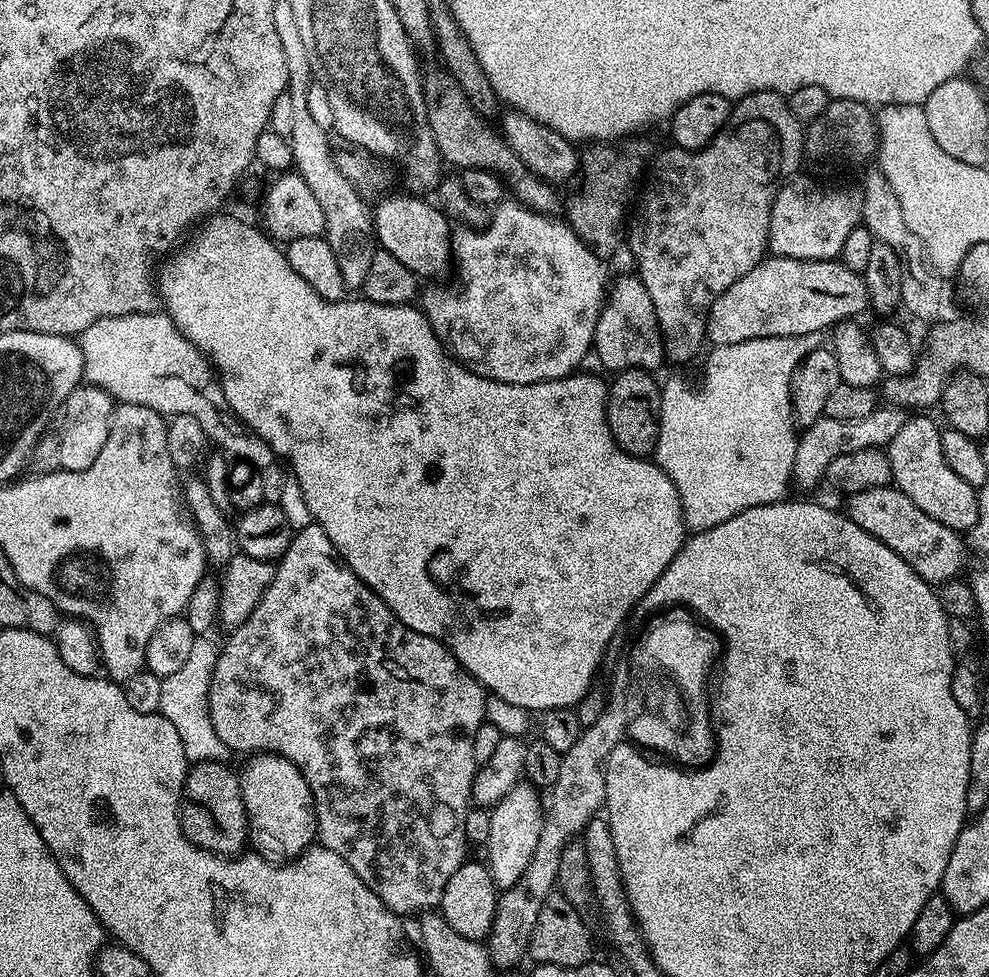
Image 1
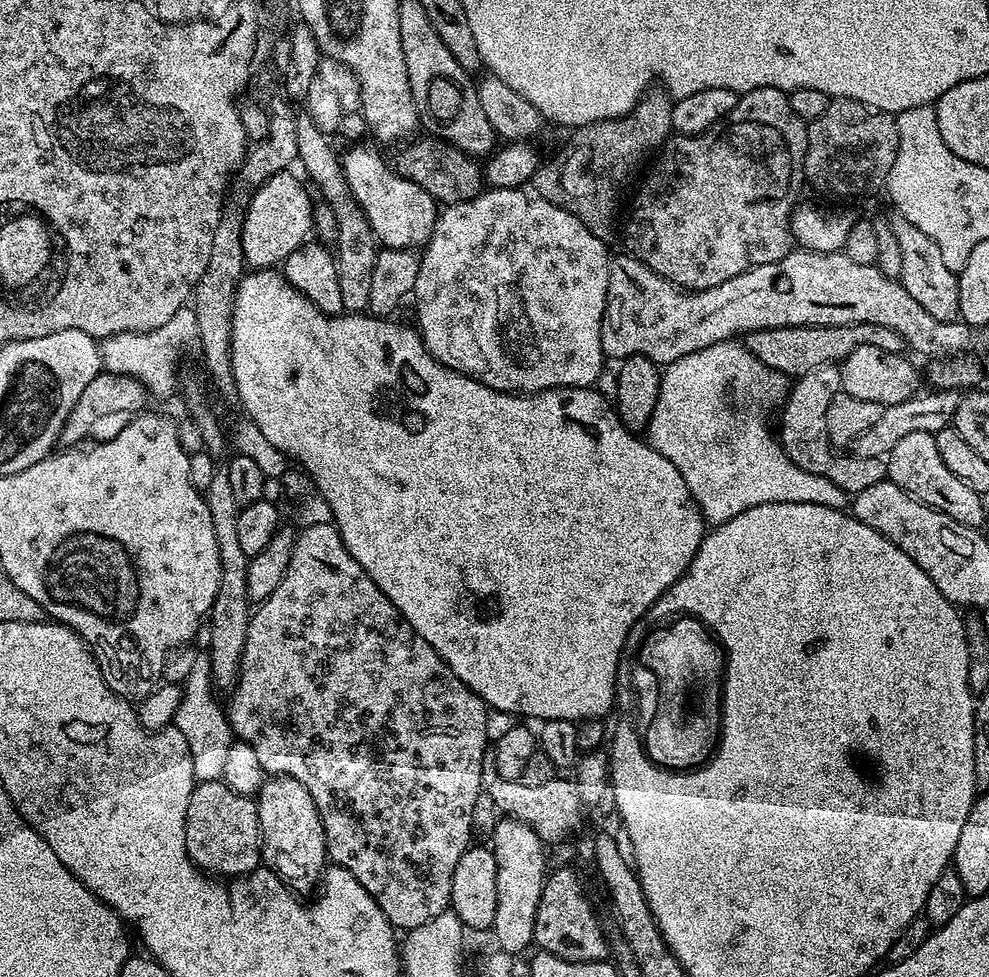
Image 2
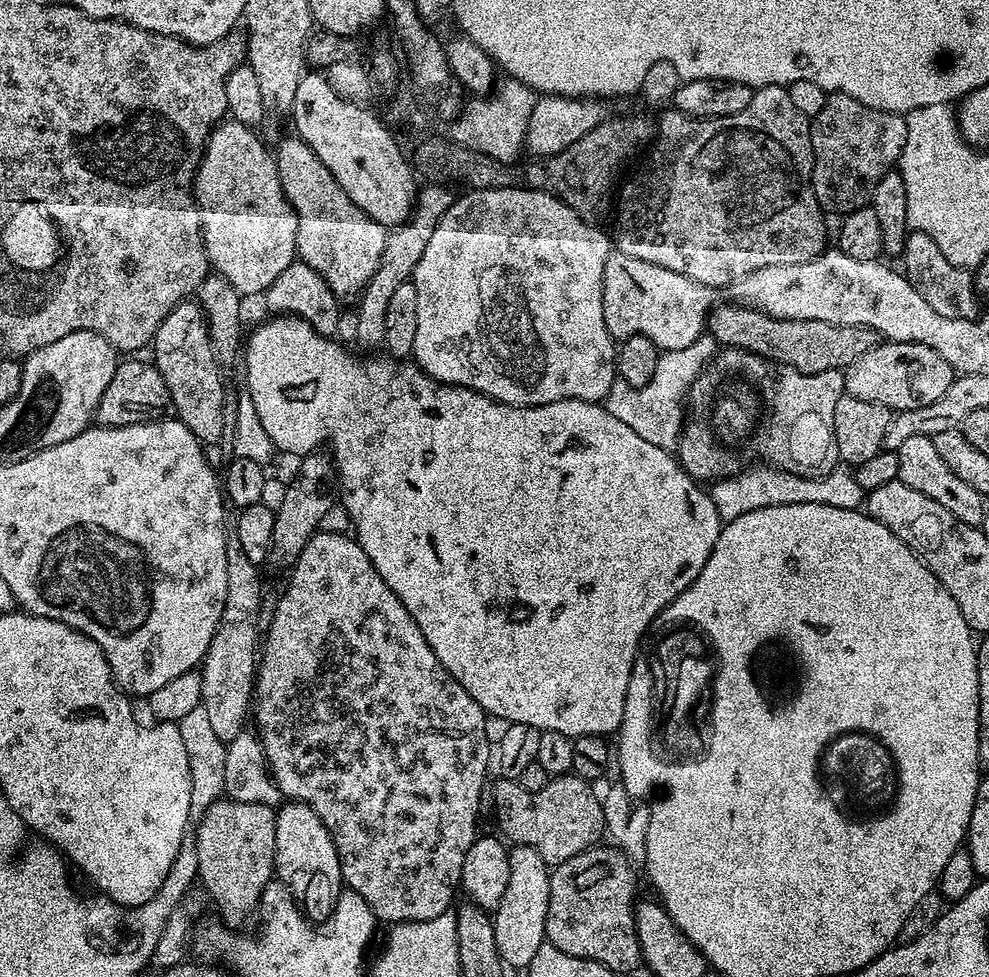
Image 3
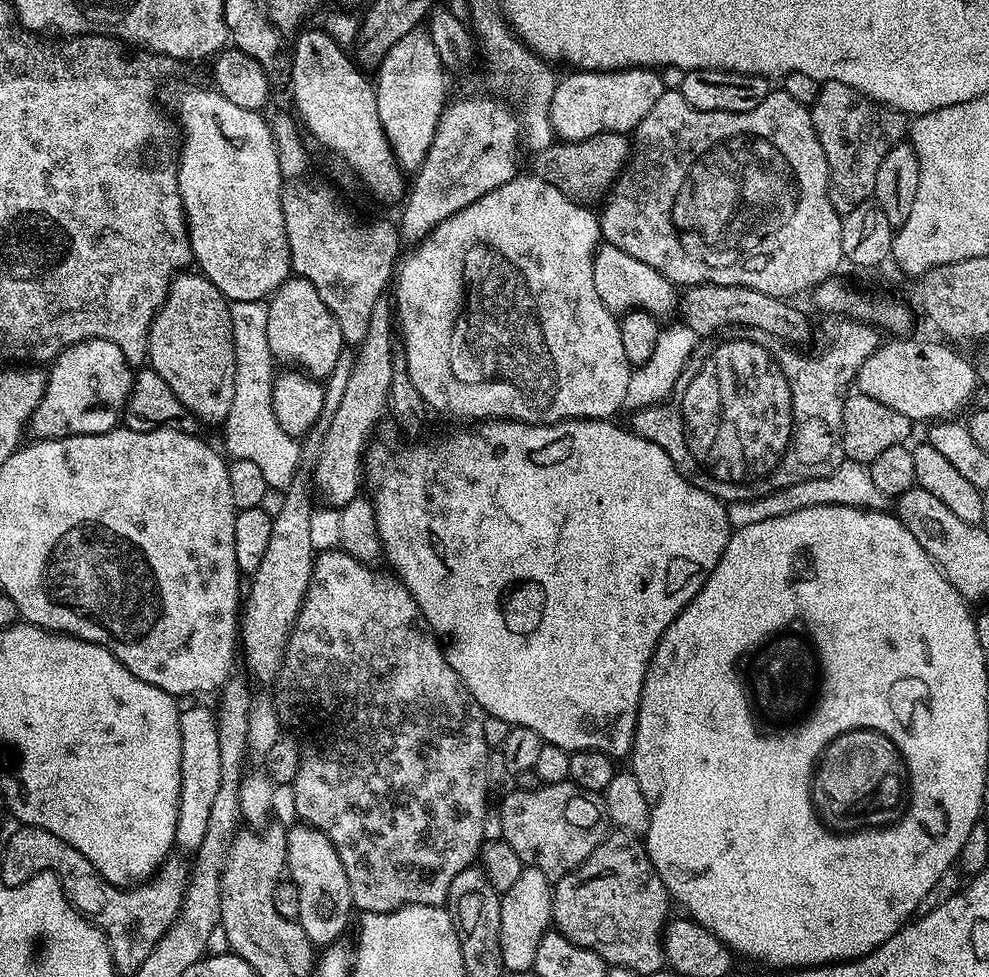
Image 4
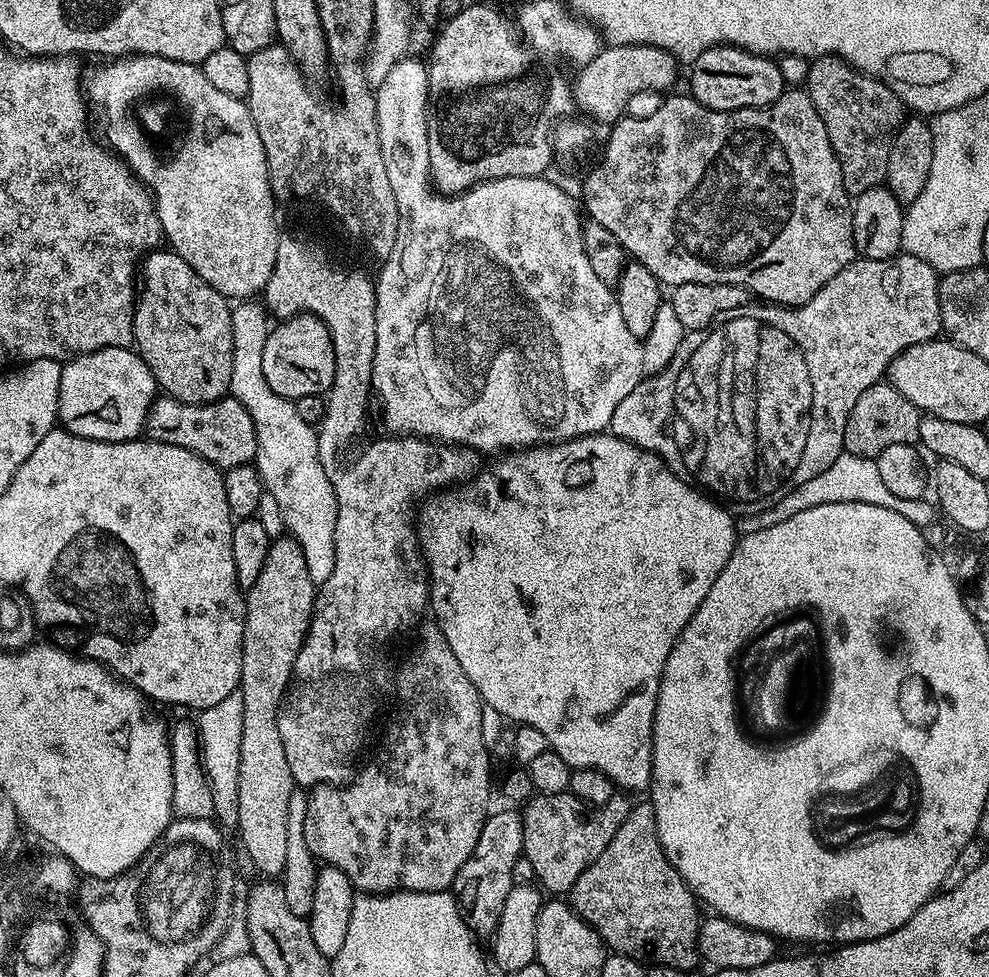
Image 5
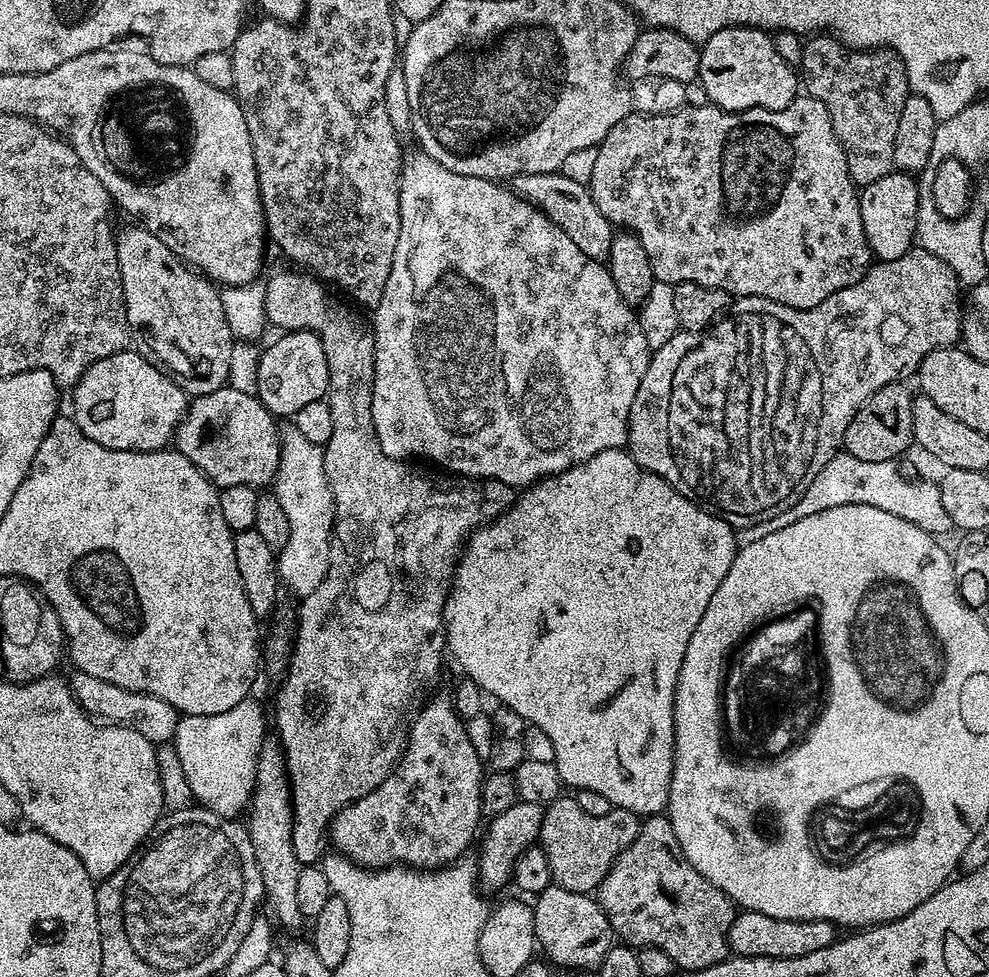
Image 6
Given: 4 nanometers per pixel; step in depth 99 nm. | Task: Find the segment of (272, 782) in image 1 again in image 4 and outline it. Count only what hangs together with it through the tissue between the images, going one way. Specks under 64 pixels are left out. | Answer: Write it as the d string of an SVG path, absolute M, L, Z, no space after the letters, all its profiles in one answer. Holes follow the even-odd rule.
M296 822L287 829L288 863L287 875L297 887L298 914L296 920L306 930L313 946L335 944L348 928L348 919L354 913L350 882L338 850L317 828Z

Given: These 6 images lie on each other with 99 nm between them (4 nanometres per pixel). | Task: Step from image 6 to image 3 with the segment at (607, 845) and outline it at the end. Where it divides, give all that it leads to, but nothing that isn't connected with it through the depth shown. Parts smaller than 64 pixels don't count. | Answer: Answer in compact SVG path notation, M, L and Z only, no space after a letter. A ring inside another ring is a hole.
M575 774L549 779L541 791L528 791L517 781L497 779L494 806L502 833L511 843L537 849L550 866L593 847L604 828L604 810L589 781Z

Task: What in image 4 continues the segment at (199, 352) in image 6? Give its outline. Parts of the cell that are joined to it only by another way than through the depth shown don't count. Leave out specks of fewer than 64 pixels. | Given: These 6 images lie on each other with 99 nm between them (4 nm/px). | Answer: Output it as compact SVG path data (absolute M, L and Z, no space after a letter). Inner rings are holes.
M185 270L172 277L166 298L148 331L148 358L150 368L177 395L185 413L193 414L208 424L223 425L231 412L234 395L234 343L231 337L229 301L202 274Z

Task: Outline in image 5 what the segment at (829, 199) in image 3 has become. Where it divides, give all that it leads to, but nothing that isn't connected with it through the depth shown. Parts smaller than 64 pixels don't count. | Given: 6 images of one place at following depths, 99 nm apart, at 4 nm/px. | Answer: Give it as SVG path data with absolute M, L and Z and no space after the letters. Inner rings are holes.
M822 56L810 63L806 91L810 102L814 102L814 110L818 110L818 118L822 118L822 126L826 126L826 134L830 134L830 146L834 146L834 154L842 166L842 182L849 197L855 198L866 194L866 190L881 187L888 175L890 146L894 142L896 131L906 119L906 109L894 90L890 90L890 86L875 80L873 76L858 71L839 56Z

